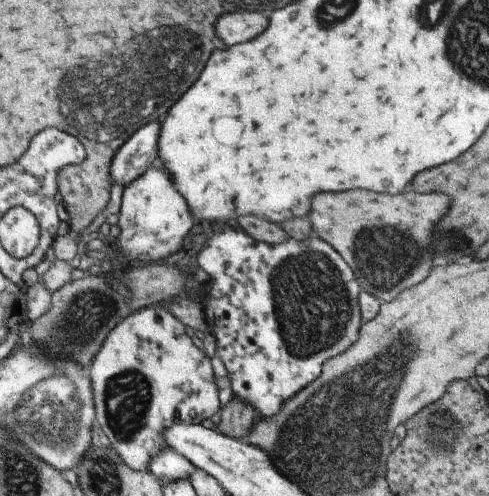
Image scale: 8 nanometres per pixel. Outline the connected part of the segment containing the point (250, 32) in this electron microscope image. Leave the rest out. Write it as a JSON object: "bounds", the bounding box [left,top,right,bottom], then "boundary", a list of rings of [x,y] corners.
{"bounds":[216,11,269,47],"boundary":[[[259,11],[225,12],[216,22],[216,34],[226,47],[245,43],[260,36],[268,28],[269,18]]]}

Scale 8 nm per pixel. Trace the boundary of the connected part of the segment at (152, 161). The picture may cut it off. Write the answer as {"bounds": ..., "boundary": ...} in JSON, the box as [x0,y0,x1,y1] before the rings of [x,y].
{"bounds":[110,121,160,188],"boundary":[[[152,121],[124,142],[112,158],[110,182],[124,188],[140,178],[144,171],[159,164],[158,136],[160,123]]]}

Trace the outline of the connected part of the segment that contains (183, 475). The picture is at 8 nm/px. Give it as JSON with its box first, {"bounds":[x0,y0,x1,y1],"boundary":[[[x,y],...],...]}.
{"bounds":[148,449,195,480],"boundary":[[[174,449],[162,450],[148,462],[148,471],[159,480],[188,479],[195,466]]]}

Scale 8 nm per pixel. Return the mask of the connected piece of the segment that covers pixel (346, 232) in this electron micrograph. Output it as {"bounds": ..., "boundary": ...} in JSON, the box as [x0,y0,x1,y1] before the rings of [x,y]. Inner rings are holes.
{"bounds":[308,190,448,303],"boundary":[[[350,190],[340,194],[316,194],[308,218],[315,235],[331,244],[355,272],[361,290],[383,303],[394,300],[406,288],[428,276],[432,268],[432,256],[426,250],[430,232],[446,210],[448,198],[442,194],[388,196],[370,190]],[[420,254],[420,270],[410,270],[410,264],[416,266],[420,262]]]}

